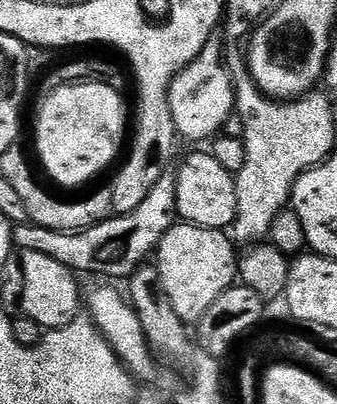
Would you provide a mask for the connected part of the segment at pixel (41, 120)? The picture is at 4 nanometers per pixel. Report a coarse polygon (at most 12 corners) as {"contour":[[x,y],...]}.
{"contour":[[107,83],[54,87],[37,155],[61,187],[112,168],[125,103]]}

